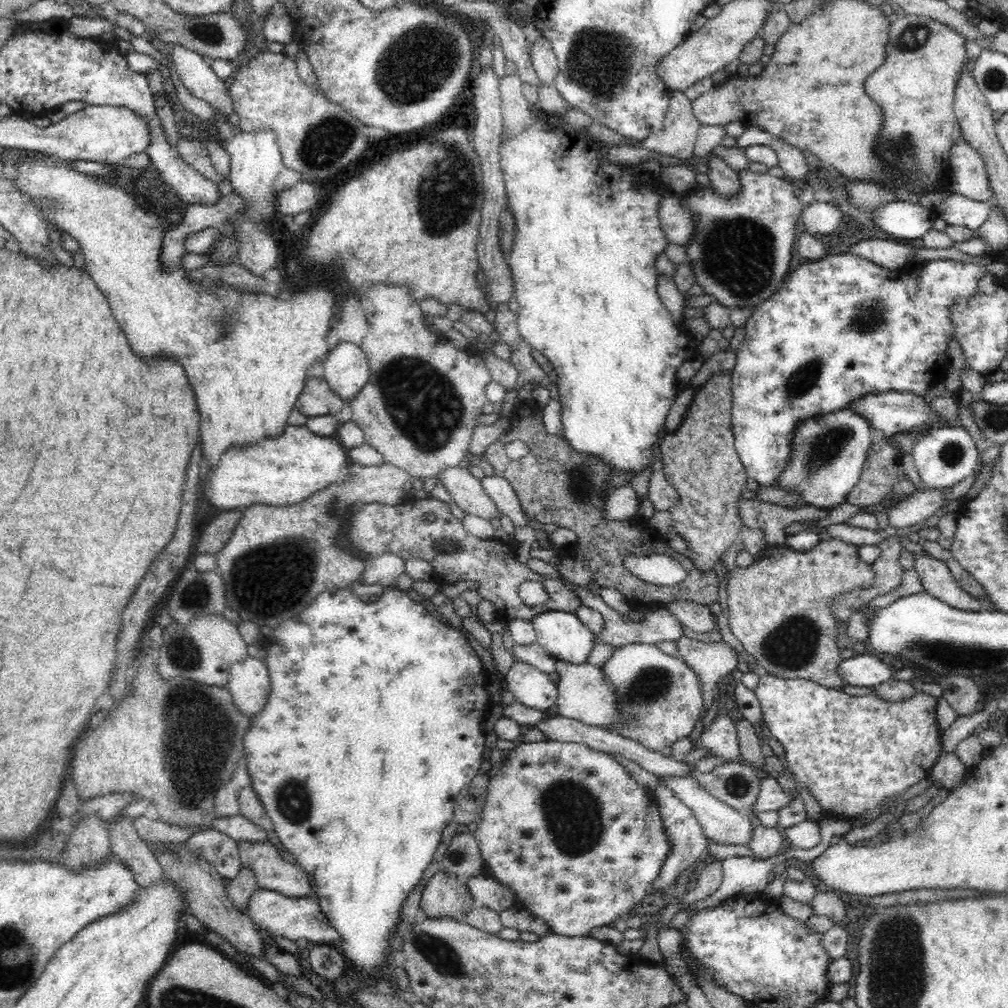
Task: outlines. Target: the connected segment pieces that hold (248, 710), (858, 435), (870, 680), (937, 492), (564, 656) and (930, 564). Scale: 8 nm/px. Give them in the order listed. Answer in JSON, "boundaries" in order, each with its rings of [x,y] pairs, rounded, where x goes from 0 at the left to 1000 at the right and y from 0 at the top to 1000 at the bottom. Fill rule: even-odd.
{"boundaries":[[[[246,651],[239,658],[230,658],[226,668],[224,683],[229,687],[232,698],[245,711],[255,711],[269,688],[266,662]]],[[[843,406],[815,411],[795,418],[788,427],[784,438],[782,456],[778,458],[768,480],[772,487],[788,491],[790,496],[784,502],[776,502],[782,507],[808,503],[823,506],[838,498],[841,489],[851,478],[860,448],[864,443],[861,419]]],[[[863,647],[837,654],[829,663],[831,674],[835,674],[837,681],[849,681],[855,683],[867,683],[880,675],[883,675],[885,664],[881,659],[876,659],[875,655]]],[[[918,484],[914,488],[905,488],[882,506],[881,522],[895,526],[919,518],[935,502],[937,490],[937,485]]],[[[540,607],[527,617],[532,637],[548,651],[570,660],[581,657],[589,642],[589,629],[569,608]]],[[[919,548],[907,550],[908,565],[921,589],[946,603],[958,607],[975,605],[972,594],[952,584],[937,558],[929,556]]]]}

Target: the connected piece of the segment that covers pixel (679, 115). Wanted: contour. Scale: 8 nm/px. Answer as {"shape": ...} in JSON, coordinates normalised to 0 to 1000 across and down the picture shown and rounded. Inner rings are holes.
{"shape":[[[665,91],[659,125],[639,140],[637,147],[683,159],[690,143],[694,122],[687,113],[686,100],[677,91]]]}

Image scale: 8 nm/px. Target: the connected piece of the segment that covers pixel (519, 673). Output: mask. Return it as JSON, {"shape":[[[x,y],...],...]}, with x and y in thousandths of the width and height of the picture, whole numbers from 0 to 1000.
{"shape":[[[509,656],[501,673],[503,685],[514,697],[533,705],[548,702],[553,695],[552,680],[544,669],[516,656]]]}

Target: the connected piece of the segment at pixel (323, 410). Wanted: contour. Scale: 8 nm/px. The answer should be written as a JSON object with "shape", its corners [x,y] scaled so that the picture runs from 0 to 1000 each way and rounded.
{"shape":[[[308,374],[293,399],[293,406],[306,414],[329,412],[339,405],[339,396],[330,390],[319,374]]]}

